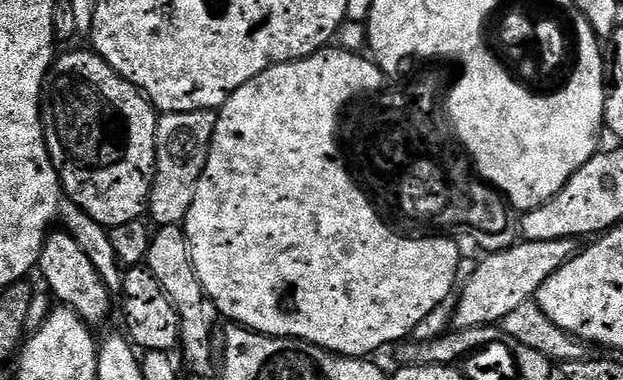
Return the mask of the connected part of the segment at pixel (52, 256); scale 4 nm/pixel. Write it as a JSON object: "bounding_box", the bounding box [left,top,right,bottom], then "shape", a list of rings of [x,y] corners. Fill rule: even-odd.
{"bounding_box":[40,230,110,326],"shape":[[[53,230],[46,235],[45,245],[41,248],[40,272],[46,286],[53,291],[53,296],[57,299],[56,303],[70,308],[84,324],[96,326],[108,318],[110,290],[101,281],[99,270],[91,266],[91,258],[83,254],[79,242],[75,242],[70,232]]]}

